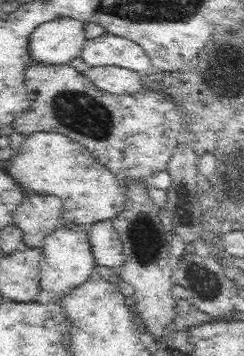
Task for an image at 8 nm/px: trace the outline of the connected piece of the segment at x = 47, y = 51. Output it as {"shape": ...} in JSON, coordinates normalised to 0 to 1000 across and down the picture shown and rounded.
{"shape":[[[242,48],[189,59],[127,93],[111,171],[164,183],[262,183],[324,160],[348,121],[348,65]]]}

